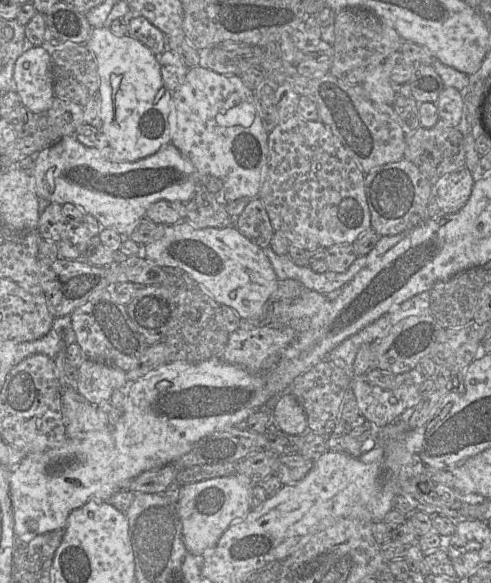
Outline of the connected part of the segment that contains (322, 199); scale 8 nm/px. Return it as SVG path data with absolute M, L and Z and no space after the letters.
M296 114L268 133L266 171L259 197L275 232L306 251L354 244L371 228L365 173L356 160L320 120L308 121Z

